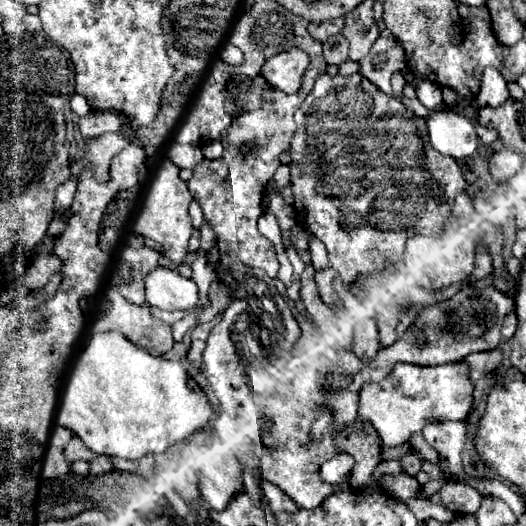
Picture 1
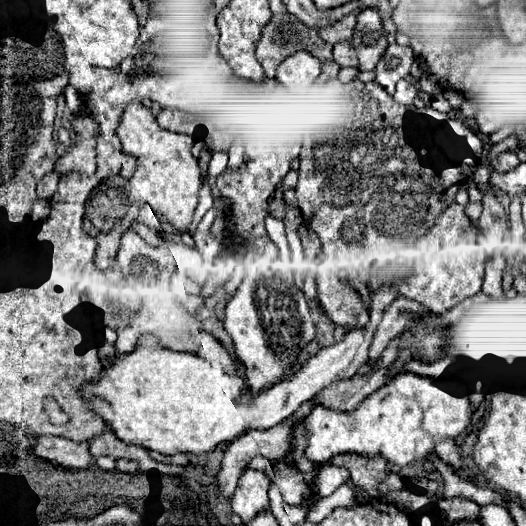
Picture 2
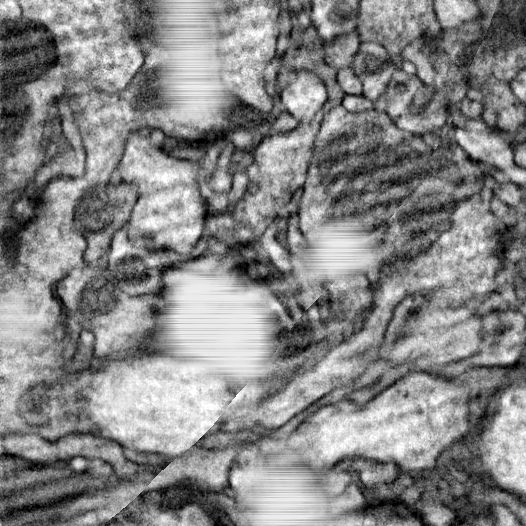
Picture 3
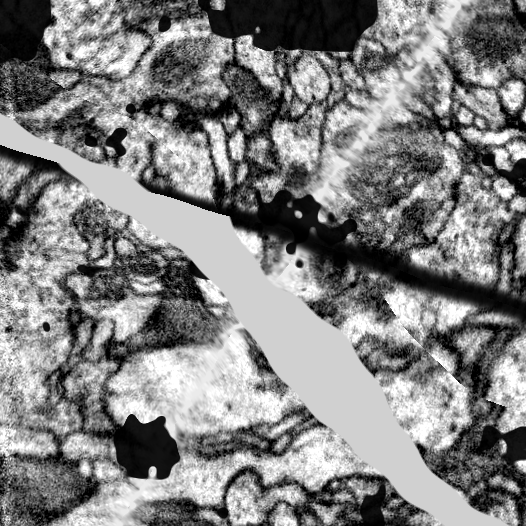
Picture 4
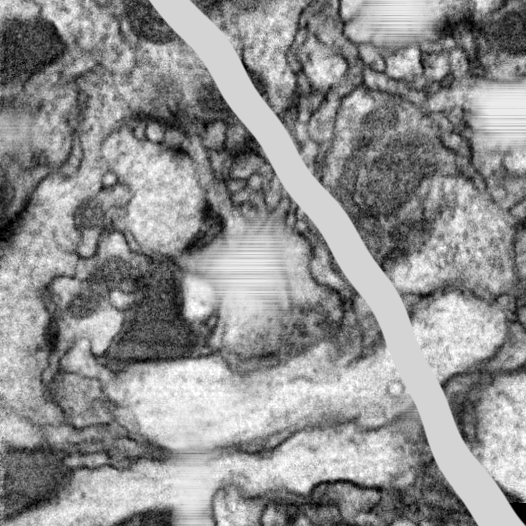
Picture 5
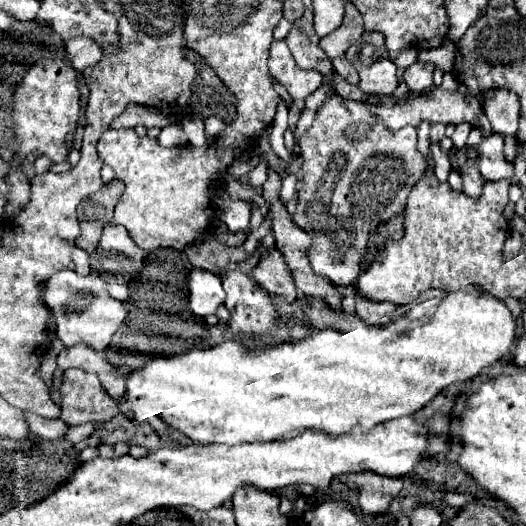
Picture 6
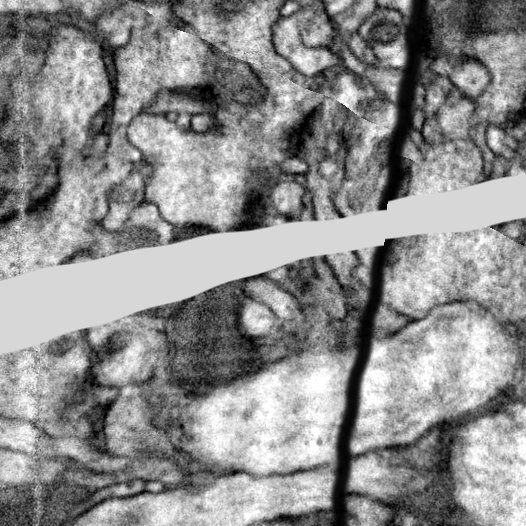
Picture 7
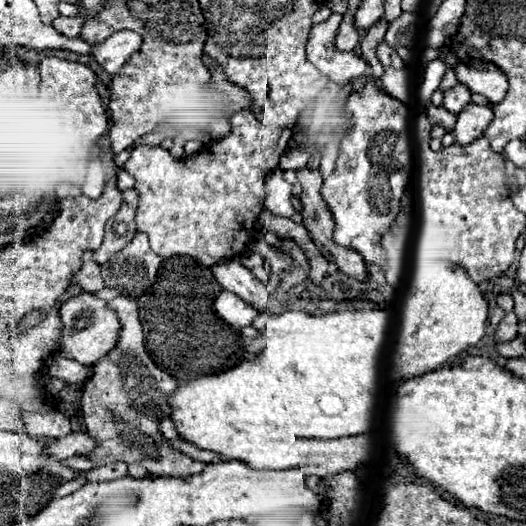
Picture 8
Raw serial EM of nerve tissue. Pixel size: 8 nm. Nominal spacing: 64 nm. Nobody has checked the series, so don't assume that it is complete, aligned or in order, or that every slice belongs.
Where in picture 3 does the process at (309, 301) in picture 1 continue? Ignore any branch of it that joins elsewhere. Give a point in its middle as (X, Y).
(352, 291)

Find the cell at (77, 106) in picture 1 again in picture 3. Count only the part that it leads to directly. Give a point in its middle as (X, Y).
(71, 131)

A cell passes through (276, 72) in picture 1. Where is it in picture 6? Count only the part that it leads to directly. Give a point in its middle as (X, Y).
(301, 85)

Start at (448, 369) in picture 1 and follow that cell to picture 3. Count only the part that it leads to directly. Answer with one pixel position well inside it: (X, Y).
(412, 423)

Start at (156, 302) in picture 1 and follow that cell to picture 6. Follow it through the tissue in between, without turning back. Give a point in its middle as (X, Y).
(206, 294)

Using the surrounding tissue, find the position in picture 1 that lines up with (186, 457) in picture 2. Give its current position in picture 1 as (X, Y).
(146, 460)

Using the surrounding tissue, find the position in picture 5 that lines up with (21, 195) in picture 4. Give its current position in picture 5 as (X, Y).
(20, 184)

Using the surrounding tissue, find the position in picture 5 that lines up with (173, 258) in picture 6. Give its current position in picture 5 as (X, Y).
(170, 265)

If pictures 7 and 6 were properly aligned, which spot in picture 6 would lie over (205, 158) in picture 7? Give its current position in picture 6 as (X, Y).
(170, 175)

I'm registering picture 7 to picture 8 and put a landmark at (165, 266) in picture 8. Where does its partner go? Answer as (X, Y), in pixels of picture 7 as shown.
(178, 234)

